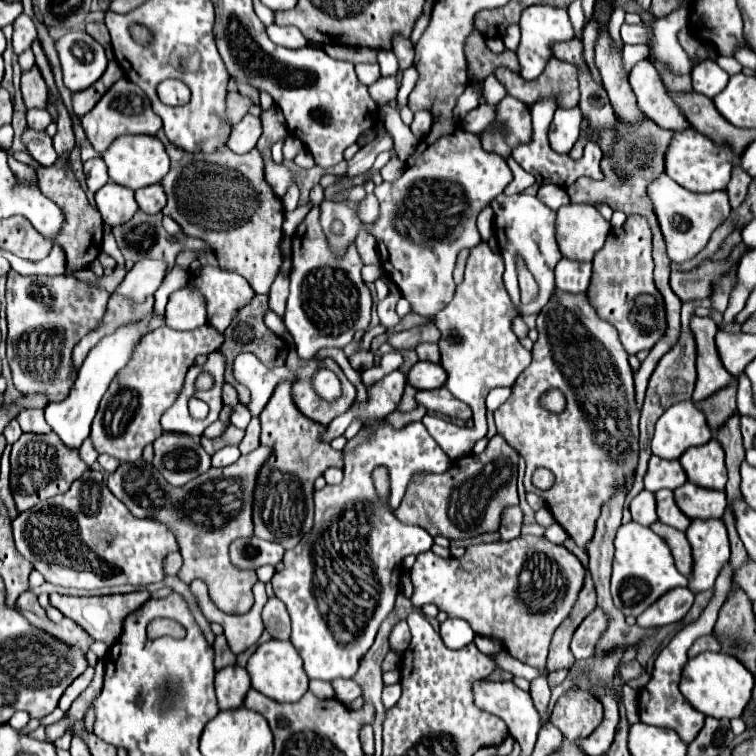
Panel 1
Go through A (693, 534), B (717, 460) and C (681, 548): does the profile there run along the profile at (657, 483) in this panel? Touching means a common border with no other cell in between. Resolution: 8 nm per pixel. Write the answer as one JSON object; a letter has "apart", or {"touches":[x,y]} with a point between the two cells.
{"A":"apart","B":{"touches":[683,469]},"C":"apart"}

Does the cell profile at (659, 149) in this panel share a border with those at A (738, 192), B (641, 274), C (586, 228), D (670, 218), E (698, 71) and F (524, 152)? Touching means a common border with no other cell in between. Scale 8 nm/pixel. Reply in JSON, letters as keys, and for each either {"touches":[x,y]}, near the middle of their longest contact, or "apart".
{"A":"apart","B":{"touches":[653,275]},"C":{"touches":[582,203]},"D":{"touches":[658,219]},"E":"apart","F":{"touches":[592,177]}}

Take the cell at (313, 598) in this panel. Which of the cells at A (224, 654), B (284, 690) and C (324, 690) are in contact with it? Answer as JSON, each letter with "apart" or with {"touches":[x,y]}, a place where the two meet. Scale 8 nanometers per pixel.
{"A":"apart","B":{"touches":[301,658]},"C":{"touches":[319,679]}}

